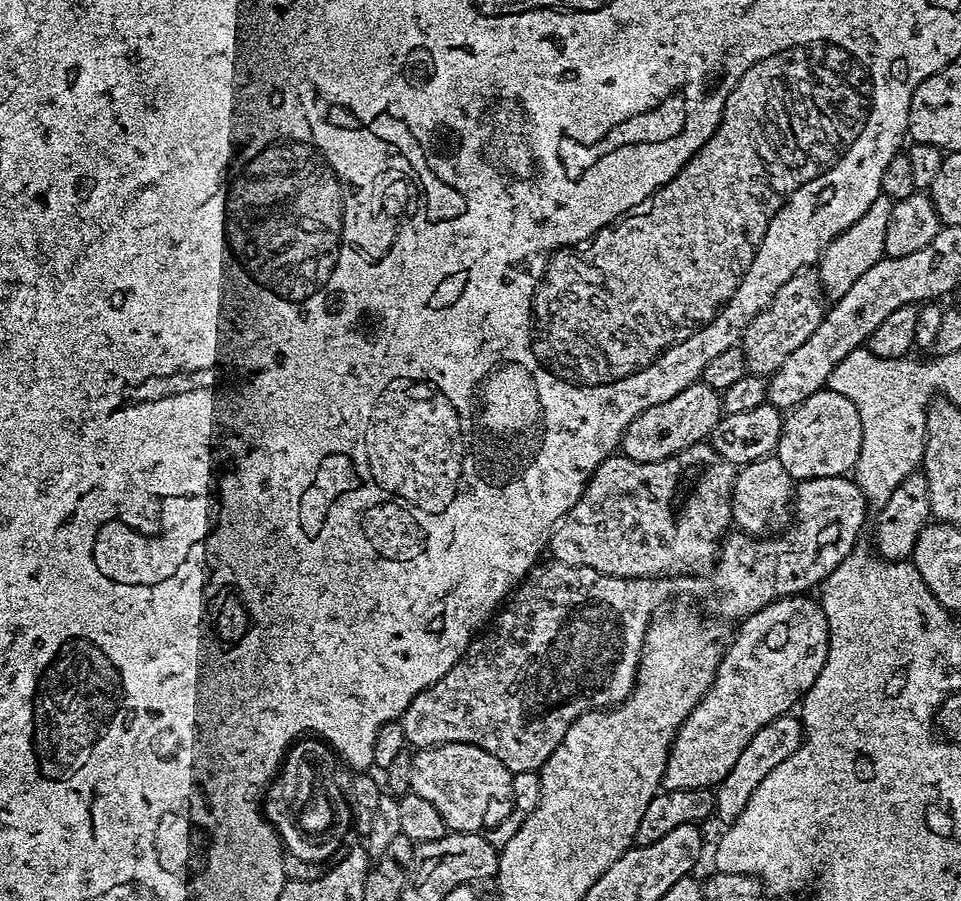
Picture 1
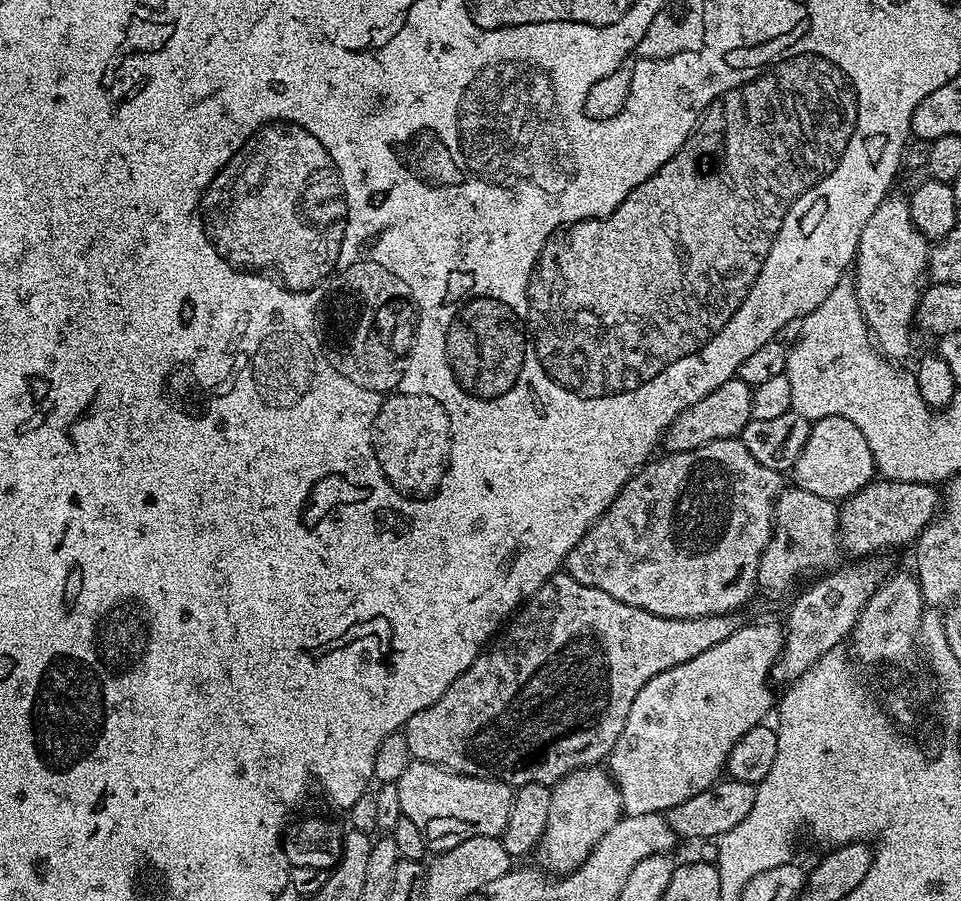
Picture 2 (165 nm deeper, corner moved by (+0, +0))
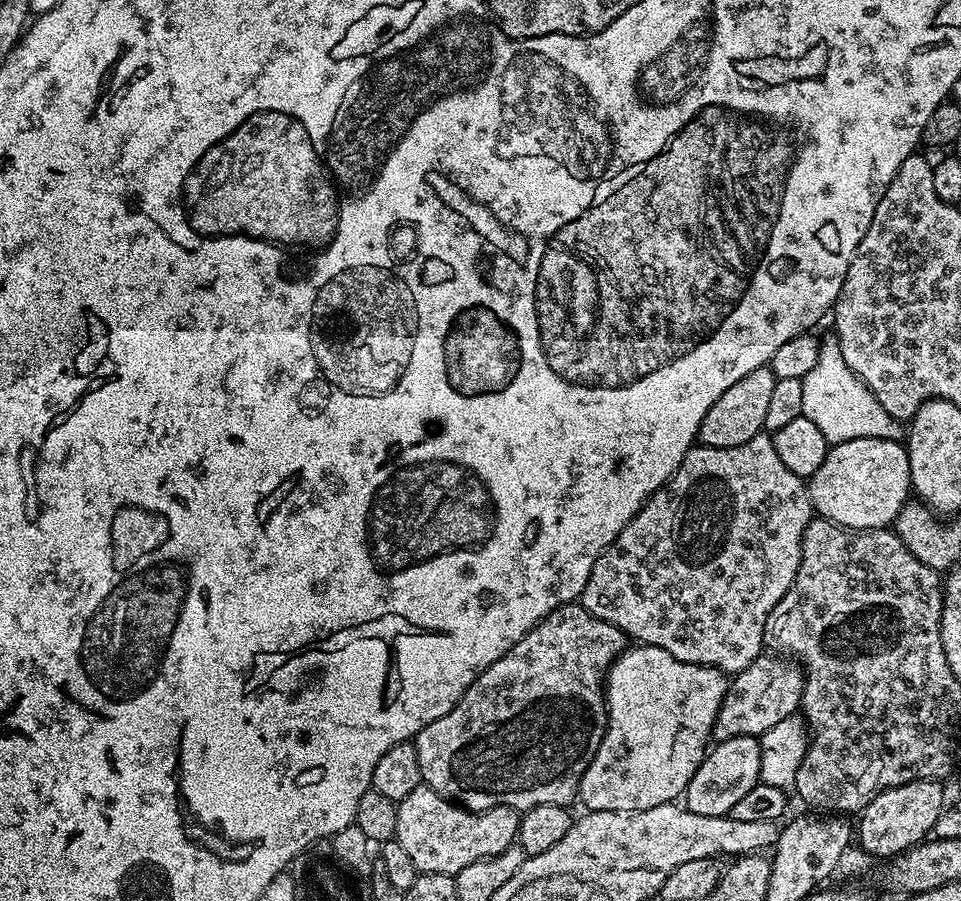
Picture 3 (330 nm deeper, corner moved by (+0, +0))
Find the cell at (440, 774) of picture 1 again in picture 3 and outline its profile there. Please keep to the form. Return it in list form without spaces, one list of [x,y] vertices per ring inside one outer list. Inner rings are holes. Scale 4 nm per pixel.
[[[421,786],[406,794],[396,805],[398,822],[395,840],[410,854],[417,873],[446,874],[455,876],[466,870],[470,862],[502,854],[510,845],[517,843],[520,834],[521,813],[514,808],[499,804],[485,812],[473,812],[446,796],[439,796],[433,788]]]

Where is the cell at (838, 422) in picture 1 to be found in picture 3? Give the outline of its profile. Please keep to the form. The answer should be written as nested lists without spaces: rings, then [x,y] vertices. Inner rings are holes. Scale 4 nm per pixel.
[[[854,438],[847,440],[841,444],[833,444],[826,454],[826,462],[822,462],[822,466],[818,466],[818,470],[814,470],[812,476],[807,477],[808,493],[812,499],[813,513],[821,520],[829,520],[835,524],[849,530],[875,530],[877,528],[888,528],[895,525],[896,516],[902,510],[902,506],[907,504],[912,492],[912,475],[910,474],[910,462],[908,461],[907,447],[900,440],[887,440],[886,438]]]

